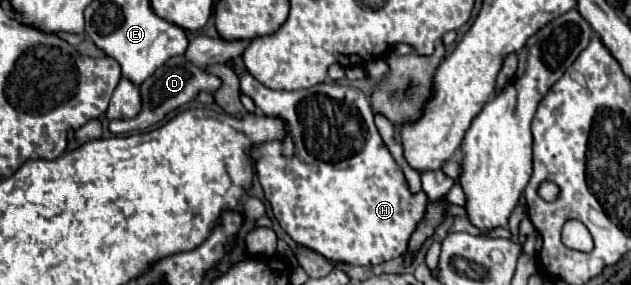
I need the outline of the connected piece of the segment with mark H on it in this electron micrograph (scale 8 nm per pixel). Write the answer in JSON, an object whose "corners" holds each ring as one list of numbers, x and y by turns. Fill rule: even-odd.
{"corners":[[235,59,235,71,241,79,241,91,253,99,261,113,285,121,287,135,259,143,251,149,251,155,265,197,289,237,335,263,379,265,401,257,407,251,409,237,425,217,427,195,423,191,409,191,403,171,375,127,367,95,357,87,337,85,335,81,317,83,299,91,275,91,261,85,251,73,245,73,241,59]]}

